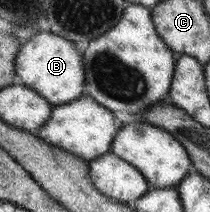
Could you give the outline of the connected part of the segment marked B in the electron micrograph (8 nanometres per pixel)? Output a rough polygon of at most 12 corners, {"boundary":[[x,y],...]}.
{"boundary":[[55,33],[16,55],[18,83],[54,107],[86,83],[83,54]]}

